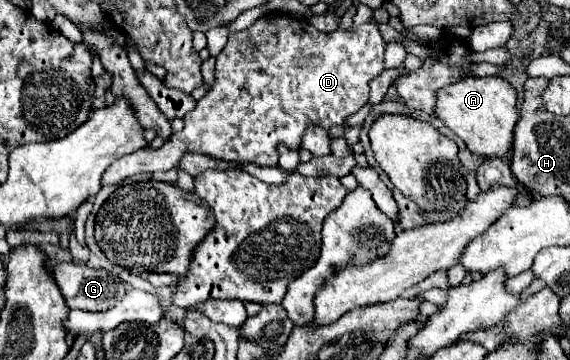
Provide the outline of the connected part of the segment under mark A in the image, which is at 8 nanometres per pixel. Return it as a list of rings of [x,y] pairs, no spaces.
[[[464,77],[436,93],[436,117],[454,131],[466,147],[482,157],[506,159],[512,147],[512,131],[518,121],[516,91],[502,77]]]

